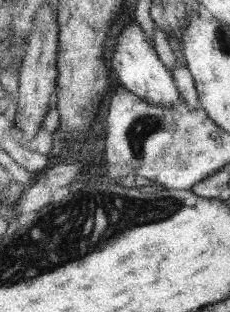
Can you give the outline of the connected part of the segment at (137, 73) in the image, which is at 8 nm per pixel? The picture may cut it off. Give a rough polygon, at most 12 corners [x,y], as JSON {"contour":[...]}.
{"contour":[[136,20],[109,63],[120,85],[172,107],[181,91]]}

